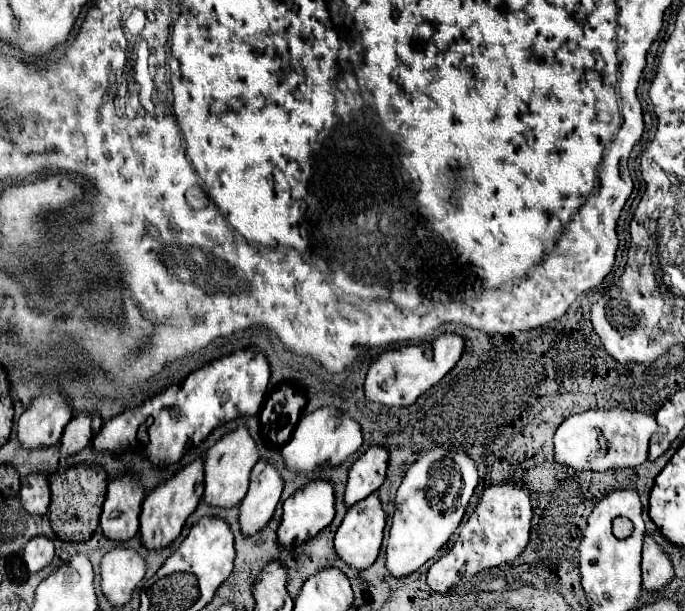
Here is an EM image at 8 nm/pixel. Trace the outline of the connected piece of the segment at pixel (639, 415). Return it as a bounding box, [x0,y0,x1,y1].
[554,407,658,471]

